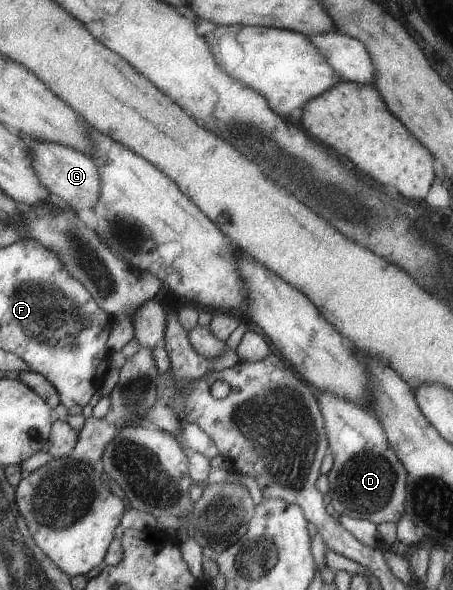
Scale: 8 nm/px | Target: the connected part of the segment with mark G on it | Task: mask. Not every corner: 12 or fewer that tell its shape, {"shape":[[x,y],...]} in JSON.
{"shape":[[29,140],[34,168],[55,197],[79,213],[102,198],[89,156]]}

